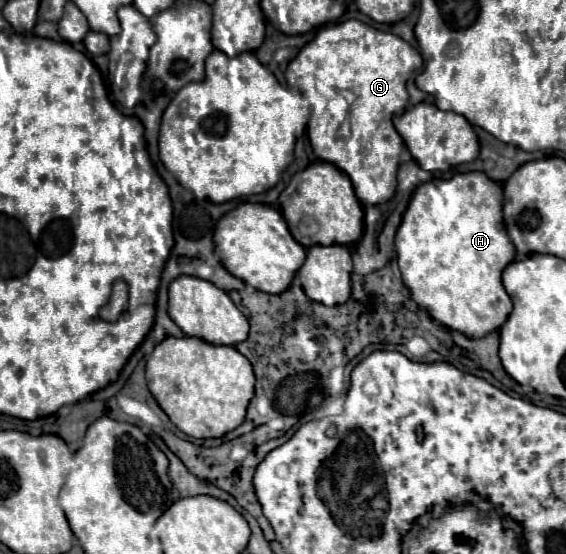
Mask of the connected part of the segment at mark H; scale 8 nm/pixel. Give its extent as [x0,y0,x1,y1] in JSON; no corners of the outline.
[396,172,516,338]

